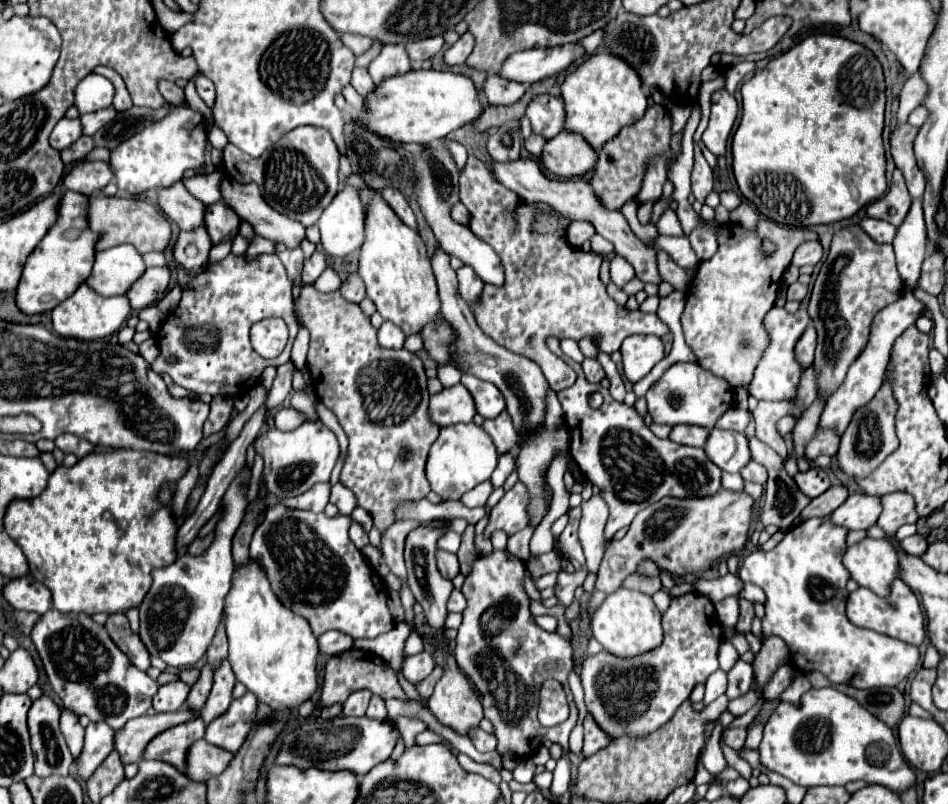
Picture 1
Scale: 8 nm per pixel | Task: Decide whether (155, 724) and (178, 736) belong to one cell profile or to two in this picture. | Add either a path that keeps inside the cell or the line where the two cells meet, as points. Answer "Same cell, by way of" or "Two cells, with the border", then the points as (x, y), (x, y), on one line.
Two cells, with the border (142, 760), (146, 746), (155, 738), (155, 735), (160, 735), (163, 731), (179, 726), (181, 723), (190, 722), (191, 719), (198, 716)

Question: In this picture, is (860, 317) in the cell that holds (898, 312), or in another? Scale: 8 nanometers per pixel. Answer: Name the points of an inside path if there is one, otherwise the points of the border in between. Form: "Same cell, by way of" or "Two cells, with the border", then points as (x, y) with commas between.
Two cells, with the border (848, 371), (849, 367), (859, 358), (863, 349), (867, 348), (871, 336), (871, 327), (877, 313), (881, 309), (896, 303), (905, 289)

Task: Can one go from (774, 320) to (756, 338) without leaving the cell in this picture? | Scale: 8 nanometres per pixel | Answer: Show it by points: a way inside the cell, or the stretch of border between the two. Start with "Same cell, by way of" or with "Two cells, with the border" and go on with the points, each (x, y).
Two cells, with the border (750, 382), (753, 380), (754, 370), (757, 368), (761, 355), (768, 345), (768, 335), (763, 325), (765, 315), (776, 304)

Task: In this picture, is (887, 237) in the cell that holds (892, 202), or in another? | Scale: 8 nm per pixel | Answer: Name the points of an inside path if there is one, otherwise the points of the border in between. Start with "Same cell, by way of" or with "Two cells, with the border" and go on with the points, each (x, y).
Two cells, with the border (864, 215), (875, 219), (882, 219), (883, 221), (888, 221), (889, 223), (898, 226)

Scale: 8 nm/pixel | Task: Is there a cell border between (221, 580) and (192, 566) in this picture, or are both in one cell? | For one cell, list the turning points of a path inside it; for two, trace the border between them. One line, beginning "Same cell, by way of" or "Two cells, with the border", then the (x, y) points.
Same cell, by way of (207, 570)

